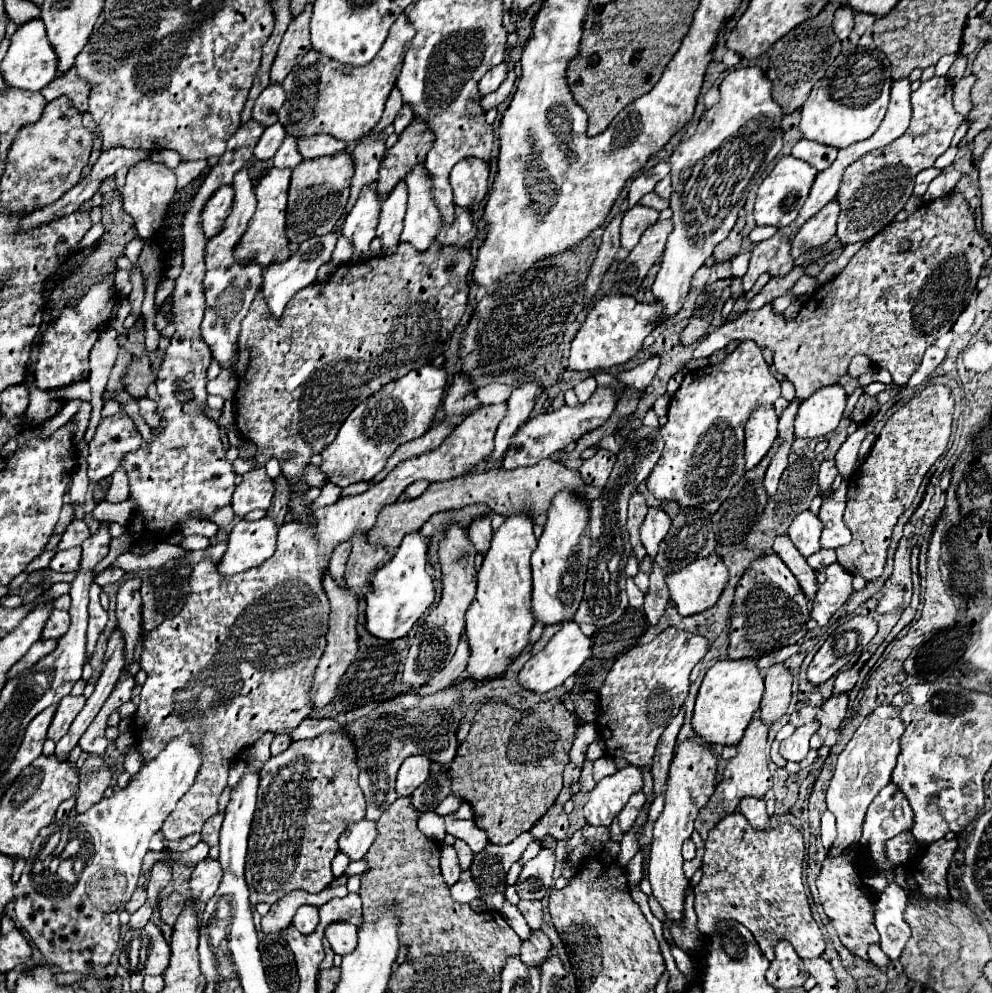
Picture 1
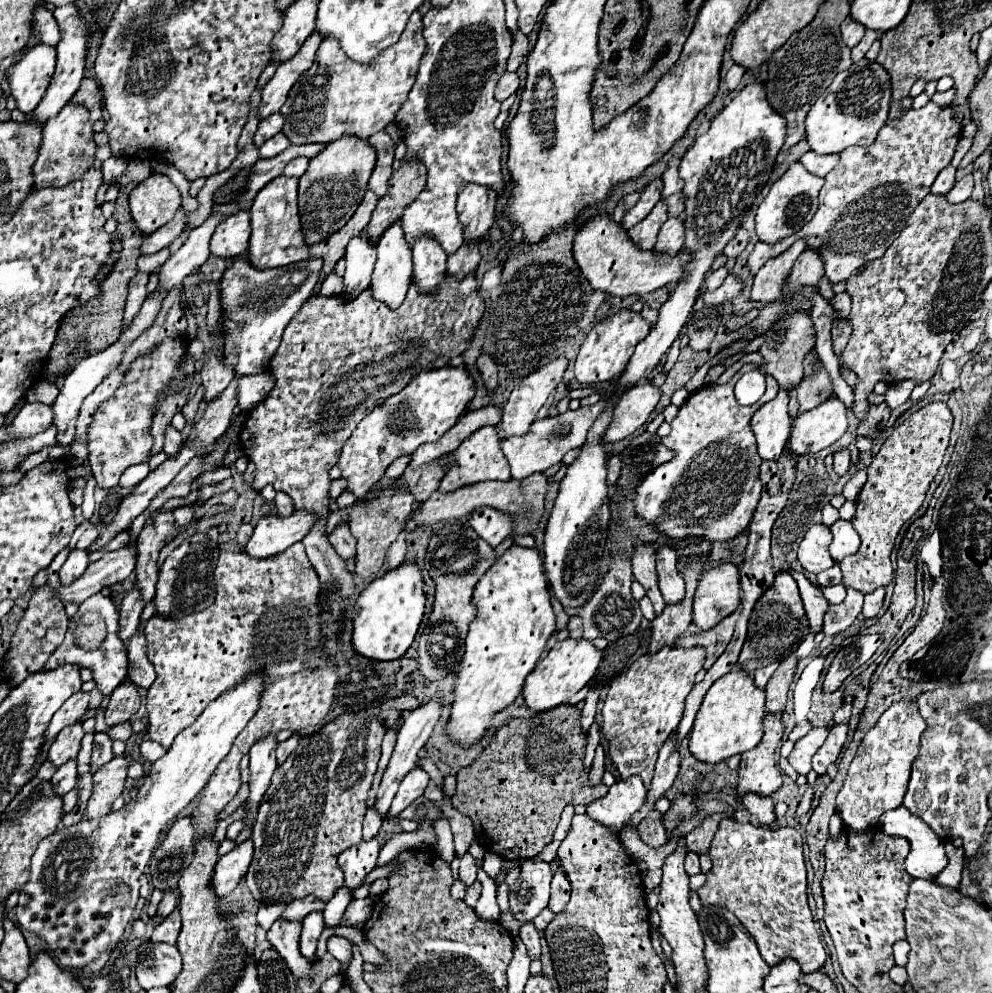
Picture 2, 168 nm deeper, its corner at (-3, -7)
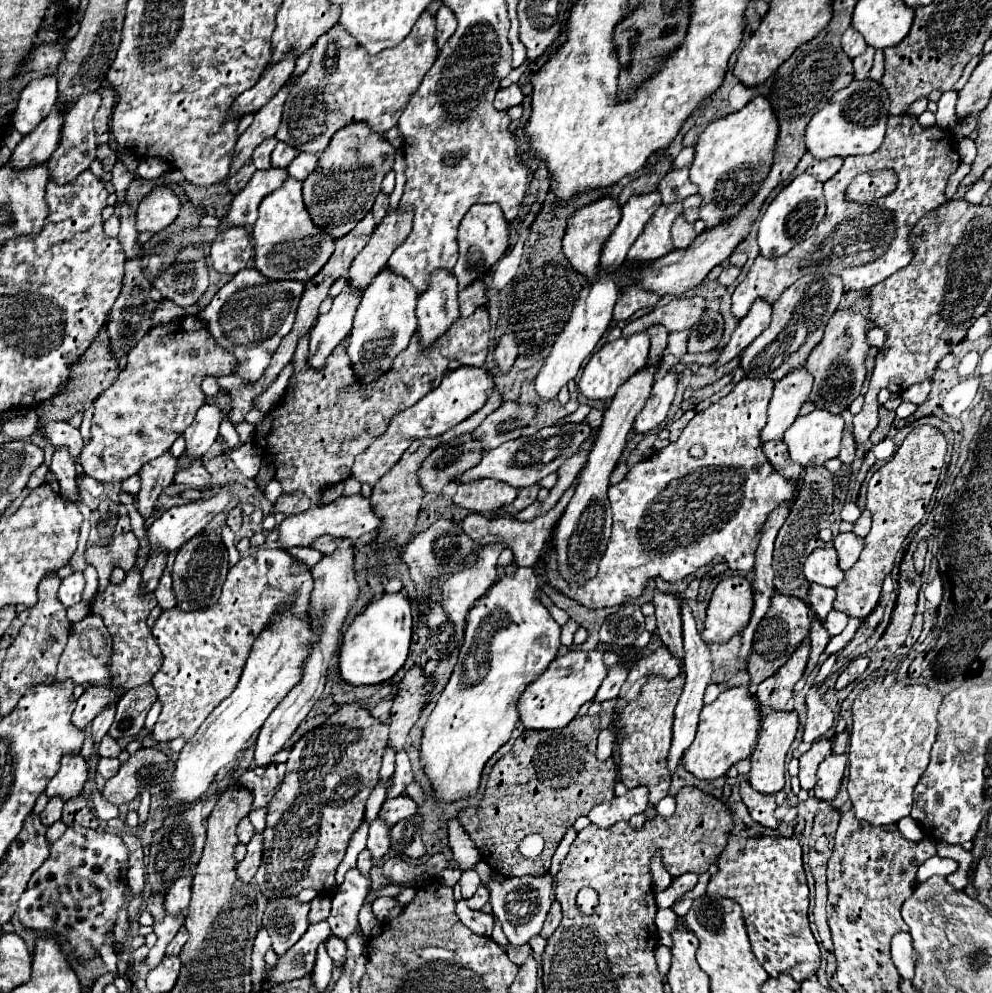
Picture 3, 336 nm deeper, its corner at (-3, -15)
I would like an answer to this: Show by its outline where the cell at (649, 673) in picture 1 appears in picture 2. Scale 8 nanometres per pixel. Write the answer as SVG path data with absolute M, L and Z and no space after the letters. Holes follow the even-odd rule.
M663 647L657 653L641 655L629 667L629 671L619 675L611 683L601 711L601 733L607 739L607 749L611 749L607 753L623 779L639 775L645 787L649 787L659 749L663 747L665 739L677 729L685 707L685 697L695 685L693 679L695 673L703 667L703 661L703 647Z

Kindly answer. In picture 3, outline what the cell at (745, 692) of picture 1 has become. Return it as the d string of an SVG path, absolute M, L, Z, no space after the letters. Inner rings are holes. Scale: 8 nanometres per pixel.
M733 687L723 691L713 703L703 705L699 717L699 729L695 741L683 753L683 765L699 779L719 779L729 767L751 755L759 733L757 699L745 687Z

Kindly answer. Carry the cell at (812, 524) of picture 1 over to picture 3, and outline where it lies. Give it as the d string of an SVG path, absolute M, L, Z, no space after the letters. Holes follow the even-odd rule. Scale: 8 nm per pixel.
M831 545L815 549L805 561L803 573L809 583L819 583L825 587L837 587L843 581L843 571L837 563L837 551Z

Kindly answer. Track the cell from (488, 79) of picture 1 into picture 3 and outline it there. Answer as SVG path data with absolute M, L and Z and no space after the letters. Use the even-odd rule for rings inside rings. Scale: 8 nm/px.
M511 85L507 89L499 89L497 91L497 97L495 97L495 107L499 111L507 111L515 105L521 105L523 101L523 91L517 87L517 85Z

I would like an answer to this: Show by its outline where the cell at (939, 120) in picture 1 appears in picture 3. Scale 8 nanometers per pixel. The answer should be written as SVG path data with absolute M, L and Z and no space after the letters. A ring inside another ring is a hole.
M911 115L889 117L883 145L871 155L847 157L839 173L825 183L827 213L821 219L815 235L793 247L787 255L781 255L777 259L759 255L755 259L747 277L733 291L733 317L743 319L755 299L763 299L773 305L773 301L777 301L787 287L791 287L799 277L807 273L839 275L845 289L855 291L869 289L895 271L907 267L913 259L909 243L913 227L921 217L925 217L925 213L935 213L947 201L945 183L957 167L959 155L955 153L955 137L951 135L951 131L939 127L923 129ZM887 167L895 169L899 177L899 185L893 195L867 205L845 201L845 189L857 173Z

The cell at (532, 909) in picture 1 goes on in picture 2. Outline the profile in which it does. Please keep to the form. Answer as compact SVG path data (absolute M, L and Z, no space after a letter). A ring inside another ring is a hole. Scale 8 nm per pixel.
M533 921L523 923L523 925L521 925L521 933L519 933L519 937L521 937L521 941L525 943L525 947L527 947L531 959L535 959L535 957L541 953L541 945L539 945L541 935L539 935L535 923L533 923Z

